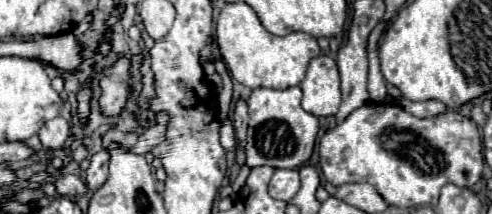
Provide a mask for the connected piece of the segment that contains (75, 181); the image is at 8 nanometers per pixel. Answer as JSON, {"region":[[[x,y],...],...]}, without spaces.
{"region":[[[65,174],[61,178],[55,180],[55,186],[57,186],[57,194],[61,196],[69,196],[69,198],[77,198],[77,196],[85,196],[87,194],[87,184],[79,178],[79,176],[73,176],[73,174]]]}

